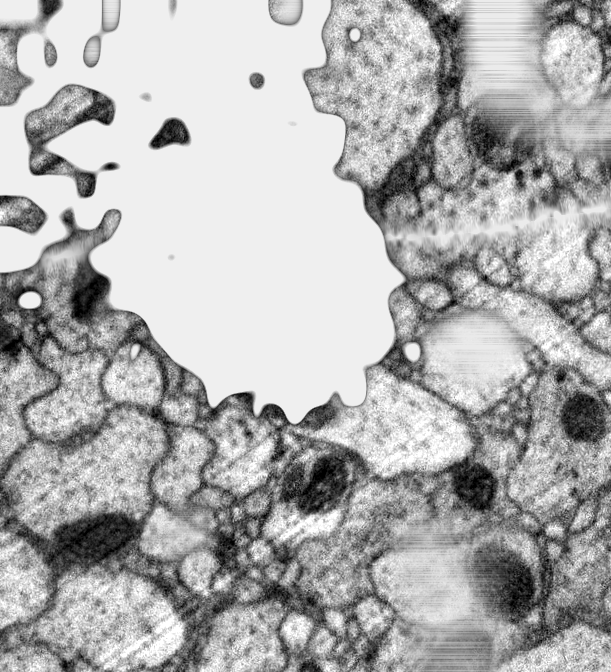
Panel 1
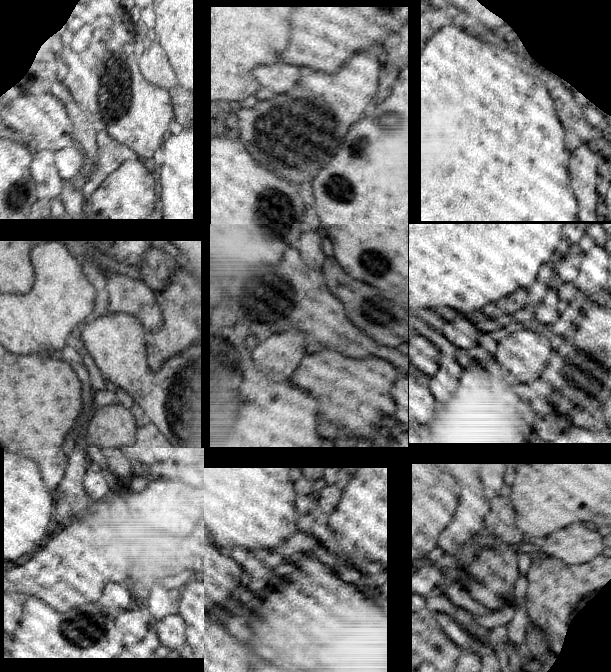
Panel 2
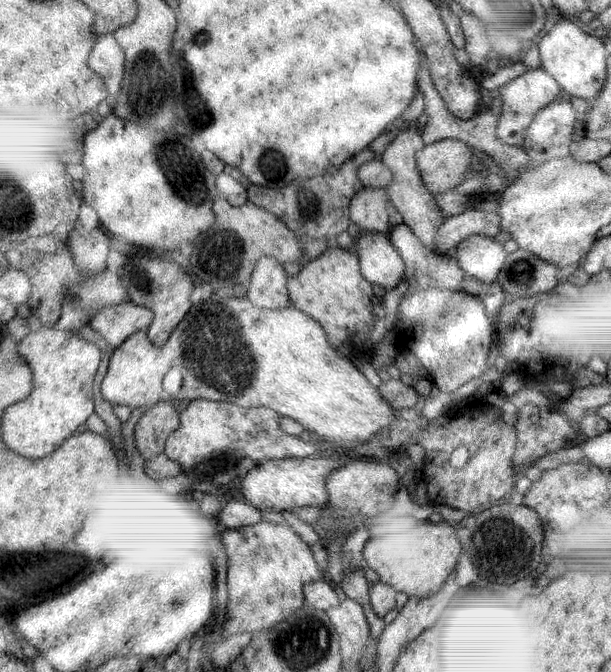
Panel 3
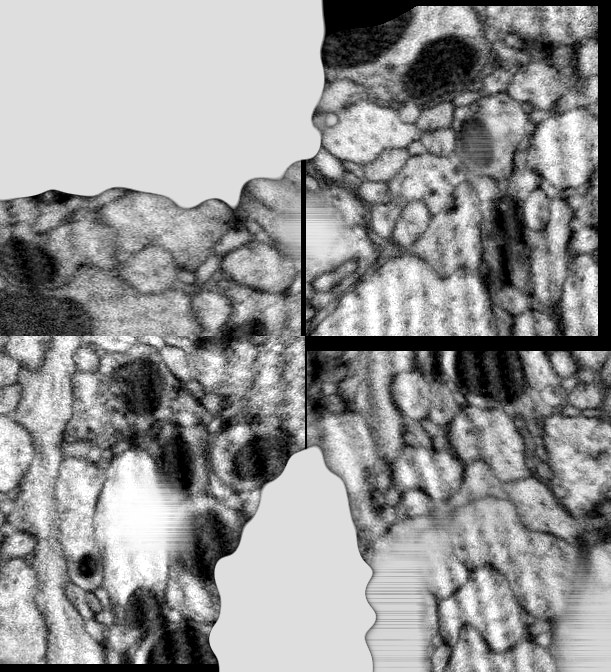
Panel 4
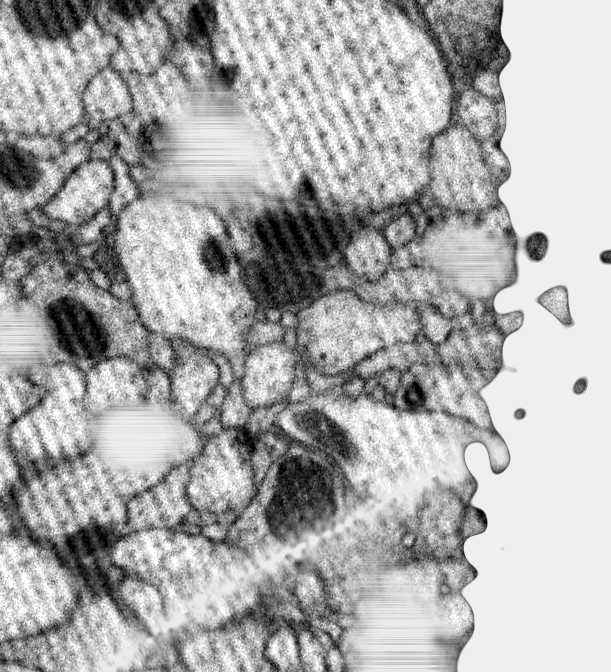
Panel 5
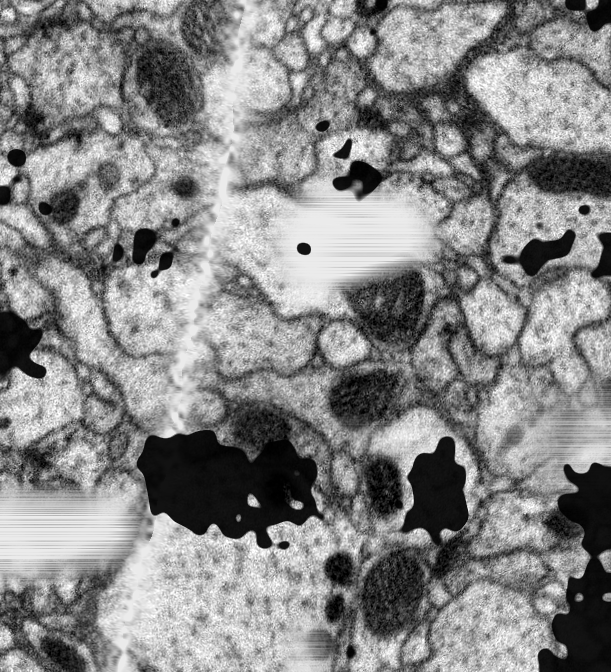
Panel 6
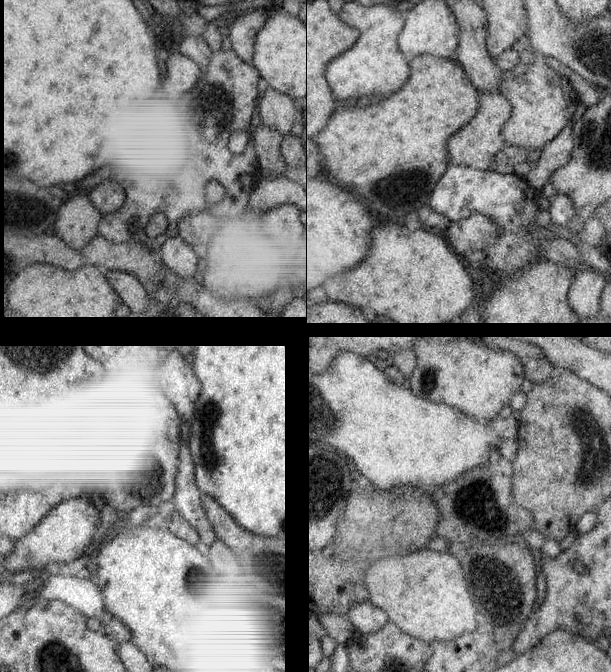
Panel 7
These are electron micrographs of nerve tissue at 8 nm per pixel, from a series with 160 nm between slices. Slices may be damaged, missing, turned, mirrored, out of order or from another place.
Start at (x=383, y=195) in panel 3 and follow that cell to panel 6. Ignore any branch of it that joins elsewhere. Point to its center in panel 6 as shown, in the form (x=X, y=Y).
(x=206, y=406)

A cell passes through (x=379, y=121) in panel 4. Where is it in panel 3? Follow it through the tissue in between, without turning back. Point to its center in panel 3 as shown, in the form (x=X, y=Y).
(x=578, y=60)

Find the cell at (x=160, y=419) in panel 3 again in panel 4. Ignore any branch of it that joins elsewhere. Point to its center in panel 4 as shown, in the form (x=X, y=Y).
(x=537, y=508)

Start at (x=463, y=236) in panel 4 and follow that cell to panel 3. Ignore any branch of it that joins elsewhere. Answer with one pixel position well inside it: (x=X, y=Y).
(x=443, y=163)

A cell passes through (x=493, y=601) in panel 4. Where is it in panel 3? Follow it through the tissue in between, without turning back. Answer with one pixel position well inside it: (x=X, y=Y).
(x=66, y=375)

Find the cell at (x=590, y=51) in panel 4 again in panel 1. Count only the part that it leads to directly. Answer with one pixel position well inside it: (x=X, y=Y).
(x=599, y=332)

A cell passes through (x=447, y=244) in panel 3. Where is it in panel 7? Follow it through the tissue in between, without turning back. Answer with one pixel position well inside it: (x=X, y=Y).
(x=195, y=230)

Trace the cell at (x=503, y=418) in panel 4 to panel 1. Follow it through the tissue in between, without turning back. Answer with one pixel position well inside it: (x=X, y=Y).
(x=246, y=444)

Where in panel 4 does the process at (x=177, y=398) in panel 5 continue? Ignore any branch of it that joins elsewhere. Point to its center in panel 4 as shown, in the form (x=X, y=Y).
(x=436, y=472)

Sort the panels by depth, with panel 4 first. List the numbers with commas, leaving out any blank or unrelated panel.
4, 5, 7, 1, 6, 2, 3

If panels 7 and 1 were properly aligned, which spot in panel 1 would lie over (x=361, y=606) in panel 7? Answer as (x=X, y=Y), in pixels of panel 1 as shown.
(x=367, y=605)

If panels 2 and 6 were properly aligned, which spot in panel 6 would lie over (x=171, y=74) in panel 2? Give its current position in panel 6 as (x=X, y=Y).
(x=502, y=583)

